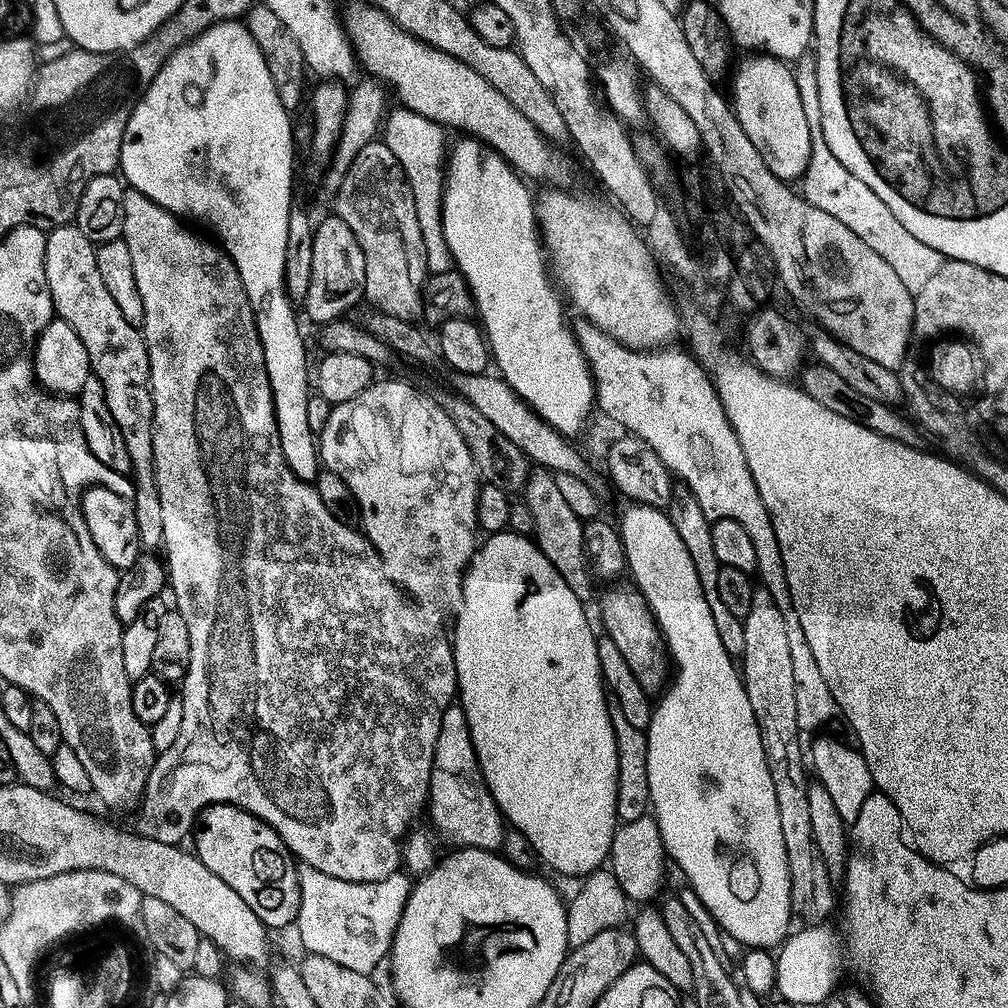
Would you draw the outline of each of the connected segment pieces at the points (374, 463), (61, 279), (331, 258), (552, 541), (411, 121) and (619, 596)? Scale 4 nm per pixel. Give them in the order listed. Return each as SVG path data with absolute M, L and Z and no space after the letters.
M377 379L350 402L342 402L333 407L326 426L318 433L318 455L323 467L342 478L342 482L349 487L359 511L364 515L363 520L365 514L368 515L362 525L362 531L368 537L372 547L376 549L377 554L380 555L380 563L384 565L384 573L398 587L404 589L413 600L423 602L425 605L439 605L439 600L459 601L460 586L464 583L464 573L478 547L476 499L482 487L482 480L476 471L476 463L470 450L466 450L466 442L462 442L462 434L458 434L458 426L454 426L454 422L450 422L446 410L441 408L435 399L431 400L426 393L419 392L414 385L407 384L404 380Z
M55 225L47 233L44 265L53 311L75 330L86 347L89 367L102 382L104 401L122 433L132 468L132 505L138 522L140 545L145 551L155 551L163 543L165 527L153 462L154 406L149 352L143 333L137 325L126 321L122 310L115 305L99 276L95 243L86 238L76 225Z
M329 214L324 221L315 225L314 266L310 270L310 290L302 301L302 308L317 326L332 323L348 314L348 311L364 300L364 283L366 282L366 258L354 230L342 222L342 218Z
M533 467L528 474L528 480L522 489L522 503L534 514L534 539L536 545L550 558L550 566L566 578L566 586L578 594L582 601L591 601L593 577L590 575L590 565L584 550L585 521L580 519L574 510L562 498L562 490L558 490L556 476L545 468Z
M396 106L387 113L382 124L382 142L392 151L402 166L414 194L414 210L418 226L422 230L422 246L426 246L426 262L429 273L447 272L453 267L452 255L446 246L444 233L444 178L446 175L445 129L430 118L412 112L409 108Z
M628 582L605 588L608 589L600 596L600 620L604 623L603 631L610 638L614 638L618 654L626 658L627 665L630 666L630 670L634 670L644 691L649 694L659 693L670 676L670 657L666 651L664 637L660 635L660 627L652 617L652 611L644 601L644 595L639 588Z

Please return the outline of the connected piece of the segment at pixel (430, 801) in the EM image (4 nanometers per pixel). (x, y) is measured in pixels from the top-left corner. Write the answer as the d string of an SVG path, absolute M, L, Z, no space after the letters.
M453 702L442 714L442 726L438 726L438 742L434 742L434 758L432 773L428 783L426 813L436 827L435 835L452 844L456 848L477 848L487 852L503 849L506 821L500 813L500 807L494 802L490 790L484 781L482 770L478 766L478 758L474 754L474 742L470 738L470 730L466 726L466 716L459 703Z

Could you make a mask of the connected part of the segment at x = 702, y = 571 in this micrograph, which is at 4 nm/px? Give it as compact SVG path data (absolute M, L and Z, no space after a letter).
M683 486L675 489L670 505L670 515L674 530L678 530L678 538L686 542L686 550L690 550L690 558L694 558L694 566L702 582L704 597L710 606L710 614L714 616L714 627L718 629L718 638L722 638L722 646L726 646L726 654L734 658L743 657L746 650L744 622L734 614L730 614L722 598L718 598L718 570L721 564L718 562L718 554L714 554L714 541L710 539L711 523L706 518L706 514L702 514L702 506L698 506L698 500L692 496L692 491Z

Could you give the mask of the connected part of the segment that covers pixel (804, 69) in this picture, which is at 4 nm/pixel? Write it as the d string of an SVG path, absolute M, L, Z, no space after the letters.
M805 54L795 61L794 71L798 82L798 94L802 94L802 110L806 110L806 123L810 126L810 162L806 166L802 177L802 195L818 210L826 210L826 214L834 214L842 226L850 226L874 254L882 254L890 266L894 266L894 274L902 278L902 286L910 293L916 293L926 286L926 281L944 265L946 257L934 246L926 246L926 242L918 242L894 214L890 214L890 206L862 182L862 178L854 178L838 158L826 146L826 138L822 134L822 106L818 102L818 70L816 69L816 57L812 54Z

